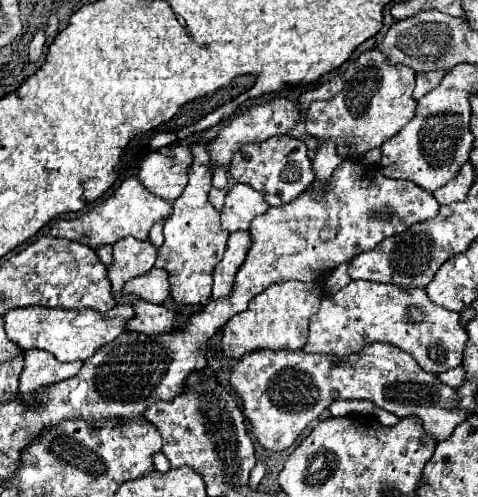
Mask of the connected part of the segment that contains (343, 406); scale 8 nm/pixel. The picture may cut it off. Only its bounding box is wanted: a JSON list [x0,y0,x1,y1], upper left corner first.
[329,401,373,417]

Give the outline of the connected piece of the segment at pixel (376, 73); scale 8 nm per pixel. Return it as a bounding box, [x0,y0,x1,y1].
[305,47,415,159]

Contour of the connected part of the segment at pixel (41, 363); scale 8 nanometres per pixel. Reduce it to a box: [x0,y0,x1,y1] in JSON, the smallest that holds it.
[19,351,83,407]

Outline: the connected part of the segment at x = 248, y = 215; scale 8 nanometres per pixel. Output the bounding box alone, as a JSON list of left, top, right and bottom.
[221,183,269,231]

